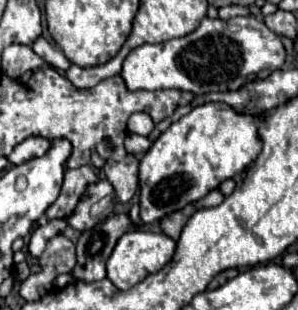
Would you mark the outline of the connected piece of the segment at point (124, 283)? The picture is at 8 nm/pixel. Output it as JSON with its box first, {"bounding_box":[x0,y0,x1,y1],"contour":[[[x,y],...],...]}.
{"bounding_box":[107,230,175,290],"contour":[[[133,230],[125,232],[119,240],[117,246],[113,248],[109,260],[107,260],[107,278],[119,288],[119,290],[129,290],[131,286],[139,284],[147,274],[155,274],[161,270],[171,256],[175,254],[175,240],[165,236],[163,232],[149,232],[149,230]]]}

